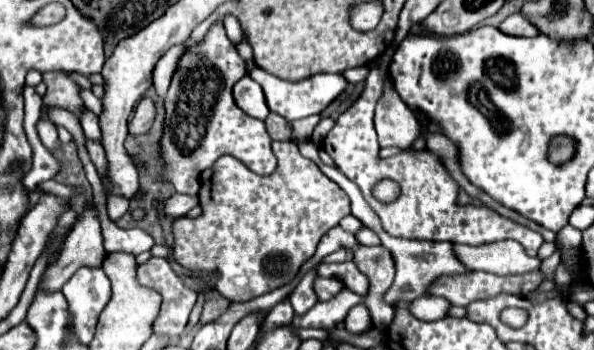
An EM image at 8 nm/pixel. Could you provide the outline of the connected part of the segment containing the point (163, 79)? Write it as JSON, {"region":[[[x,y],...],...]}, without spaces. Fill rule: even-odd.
{"region":[[[186,43],[172,47],[172,49],[156,63],[154,75],[152,75],[156,95],[160,95],[160,97],[166,95],[166,89],[168,89],[168,85],[170,85],[170,73],[174,73],[174,65],[178,63],[178,57],[182,55],[182,49],[186,49]]]}

